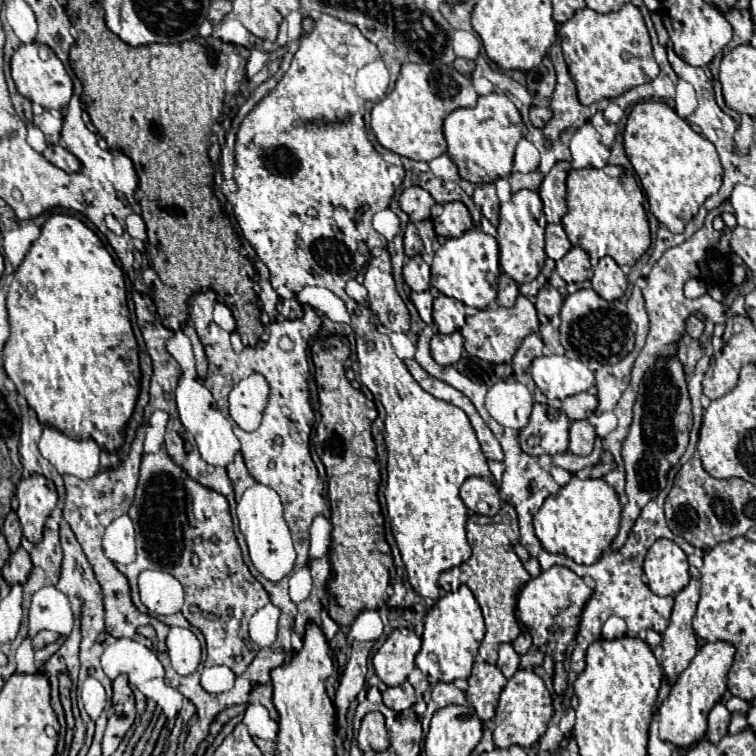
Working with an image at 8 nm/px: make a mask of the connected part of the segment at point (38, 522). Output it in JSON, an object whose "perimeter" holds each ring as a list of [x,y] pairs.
{"perimeter":[[[28,475],[16,485],[16,497],[20,503],[16,513],[22,523],[24,537],[30,543],[38,543],[42,539],[44,521],[54,511],[58,495],[46,485],[44,475]]]}

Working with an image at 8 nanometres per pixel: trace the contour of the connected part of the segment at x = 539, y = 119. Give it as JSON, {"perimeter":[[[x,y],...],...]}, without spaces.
{"perimeter":[[[536,105],[530,107],[530,121],[534,127],[542,129],[550,121],[550,117],[552,117],[552,111],[548,107],[536,107]]]}

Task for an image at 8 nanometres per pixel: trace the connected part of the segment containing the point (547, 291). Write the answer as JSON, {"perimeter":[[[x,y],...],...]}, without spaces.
{"perimeter":[[[544,285],[540,291],[538,291],[538,295],[536,295],[536,311],[540,313],[540,315],[546,315],[548,319],[552,319],[552,317],[556,317],[558,313],[560,313],[560,309],[562,309],[562,297],[560,297],[560,293],[552,287],[552,285]]]}

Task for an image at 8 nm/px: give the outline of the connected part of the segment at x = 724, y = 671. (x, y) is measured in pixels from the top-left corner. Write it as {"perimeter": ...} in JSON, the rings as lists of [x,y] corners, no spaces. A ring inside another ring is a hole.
{"perimeter":[[[726,641],[706,643],[698,649],[690,665],[678,675],[676,683],[670,689],[670,695],[658,707],[658,731],[662,741],[670,741],[676,747],[692,747],[706,735],[708,713],[722,699],[728,685],[728,671],[734,661],[734,645]]]}

